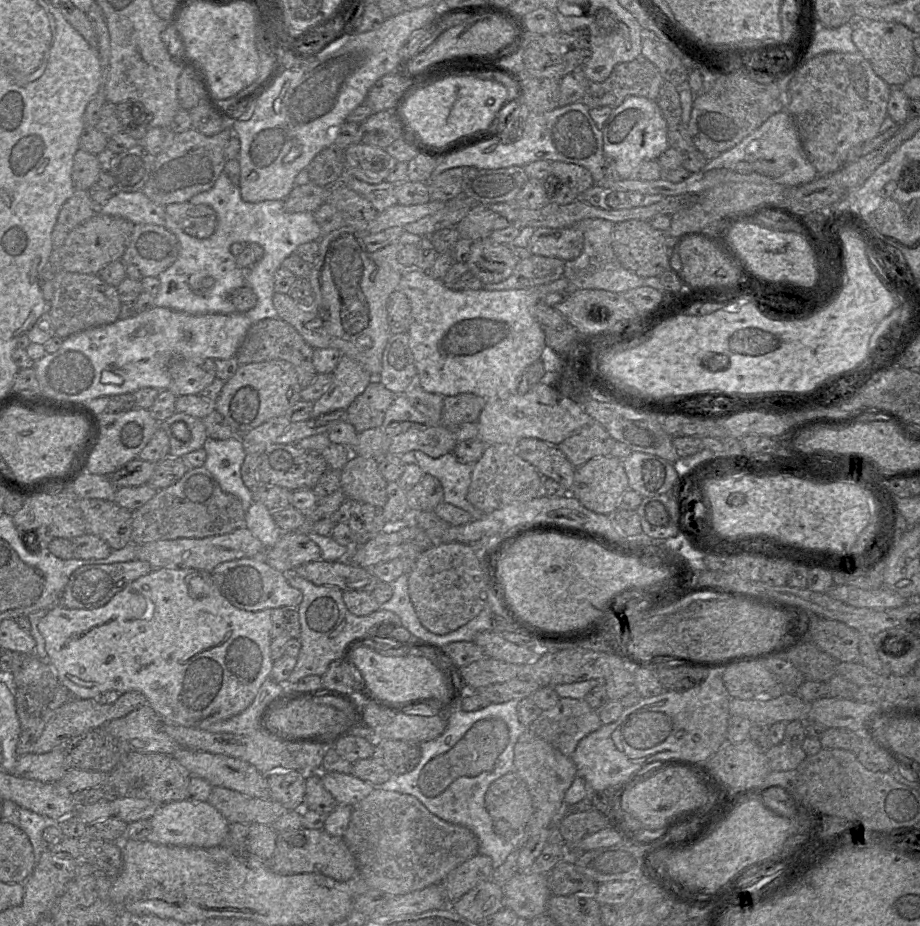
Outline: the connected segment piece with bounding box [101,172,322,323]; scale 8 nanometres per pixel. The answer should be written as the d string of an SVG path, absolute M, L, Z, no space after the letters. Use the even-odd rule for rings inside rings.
M224 172L211 189L194 195L190 202L208 205L216 212L217 227L210 237L199 239L186 234L168 215L165 206L151 201L143 191L120 191L101 210L103 214L122 217L134 224L164 226L177 236L178 257L157 276L160 289L154 297L155 306L189 314L232 314L237 310L230 301L230 294L233 290L247 285L257 296L257 303L244 314L253 323L267 318L280 319L273 305L275 272L282 267L285 258L295 253L298 246L321 238L321 229L314 213L290 213L285 209L283 200L245 202L241 198L239 186L234 185ZM233 243L257 243L264 248L264 255L249 270L244 271L237 266L236 257L231 253ZM205 277L213 277L215 284L210 289L201 290L201 281Z

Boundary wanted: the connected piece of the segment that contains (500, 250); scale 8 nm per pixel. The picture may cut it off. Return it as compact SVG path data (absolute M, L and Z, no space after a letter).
M483 238L472 242L467 266L483 284L491 284L511 276L518 262L510 245Z

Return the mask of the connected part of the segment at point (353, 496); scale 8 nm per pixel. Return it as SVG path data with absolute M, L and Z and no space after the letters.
M352 454L345 466L340 470L341 489L347 499L367 503L376 507L381 507L387 501L387 481L383 478L378 469L378 462L375 458L364 457Z

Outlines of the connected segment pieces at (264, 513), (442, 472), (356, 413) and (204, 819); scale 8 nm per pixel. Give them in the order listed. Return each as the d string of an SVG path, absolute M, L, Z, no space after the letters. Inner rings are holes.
M253 501L245 512L245 526L265 548L275 545L282 531L273 519L273 513L260 502Z
M414 451L416 464L424 474L437 478L443 487L443 502L468 512L473 519L482 513L468 500L467 493L473 471L472 463L460 461L453 453L432 458L421 451Z
M370 382L346 409L347 422L359 433L381 427L385 413L396 395L381 382Z
M189 798L160 805L149 820L151 832L147 840L150 842L200 848L222 845L230 824L208 801L195 801Z

